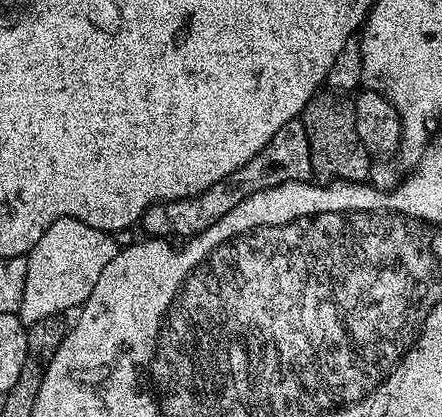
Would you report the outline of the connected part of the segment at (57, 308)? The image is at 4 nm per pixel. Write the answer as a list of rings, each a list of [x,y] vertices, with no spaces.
[[[60,218],[40,234],[40,242],[25,257],[27,281],[24,282],[23,300],[17,310],[22,324],[29,326],[49,316],[61,317],[62,312],[73,313],[81,309],[92,294],[104,266],[116,258],[120,250],[115,237],[109,232],[101,232],[79,220]]]

